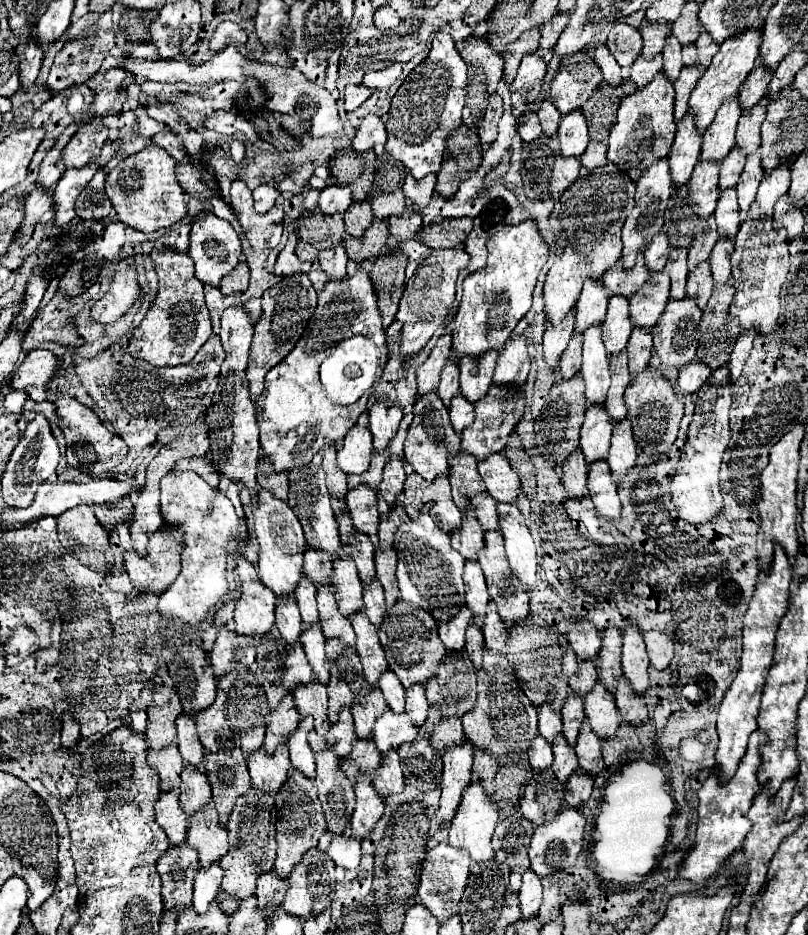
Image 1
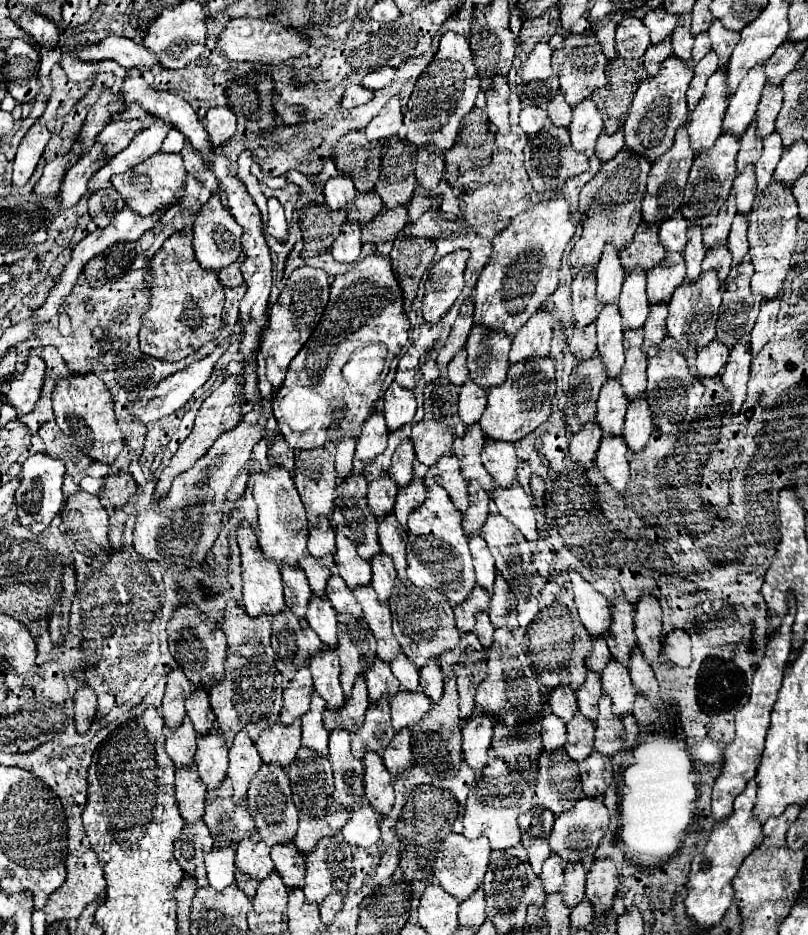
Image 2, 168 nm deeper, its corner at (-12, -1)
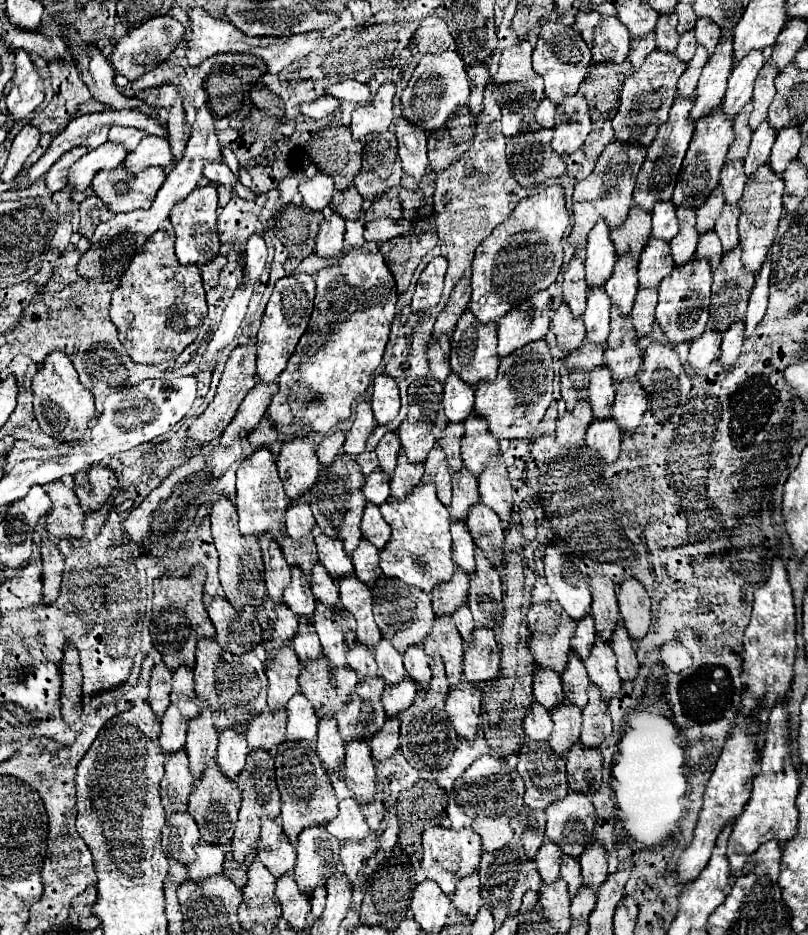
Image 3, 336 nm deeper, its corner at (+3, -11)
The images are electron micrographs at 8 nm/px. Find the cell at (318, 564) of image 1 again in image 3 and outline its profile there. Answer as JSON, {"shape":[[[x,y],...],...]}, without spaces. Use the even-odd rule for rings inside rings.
{"shape":[[[299,500],[299,504],[289,506],[287,514],[285,514],[285,530],[287,536],[293,540],[301,540],[303,536],[311,534],[315,528],[315,518],[311,514],[311,508],[307,504],[307,500]]]}

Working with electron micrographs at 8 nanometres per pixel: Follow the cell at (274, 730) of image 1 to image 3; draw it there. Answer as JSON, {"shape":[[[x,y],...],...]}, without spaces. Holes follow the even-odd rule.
{"shape":[[[285,646],[277,650],[273,660],[265,662],[267,668],[267,678],[269,678],[269,698],[267,704],[271,712],[277,708],[285,708],[285,704],[291,700],[293,694],[299,692],[299,662],[297,654],[291,646]]]}

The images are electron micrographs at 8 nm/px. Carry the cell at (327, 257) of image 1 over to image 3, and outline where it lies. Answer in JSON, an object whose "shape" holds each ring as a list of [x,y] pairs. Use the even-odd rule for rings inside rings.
{"shape":[[[335,212],[325,214],[317,234],[315,254],[321,258],[335,258],[343,250],[343,234],[345,234],[345,220]]]}

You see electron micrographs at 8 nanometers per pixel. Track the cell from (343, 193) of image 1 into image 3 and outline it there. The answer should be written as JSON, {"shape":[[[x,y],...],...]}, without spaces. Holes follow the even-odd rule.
{"shape":[[[321,172],[313,180],[299,186],[299,194],[303,196],[305,204],[311,210],[319,210],[319,212],[325,206],[329,206],[331,198],[333,198],[333,192],[335,192],[333,180],[329,176],[325,176],[325,174],[321,174]]]}

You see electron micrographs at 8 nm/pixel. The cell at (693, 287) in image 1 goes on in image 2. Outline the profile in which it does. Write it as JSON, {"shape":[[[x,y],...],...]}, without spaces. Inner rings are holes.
{"shape":[[[718,244],[718,246],[712,246],[702,262],[702,270],[710,270],[710,268],[716,268],[718,274],[720,274],[720,282],[726,280],[728,272],[730,272],[730,266],[732,266],[732,256],[730,256],[730,250],[726,244]]]}

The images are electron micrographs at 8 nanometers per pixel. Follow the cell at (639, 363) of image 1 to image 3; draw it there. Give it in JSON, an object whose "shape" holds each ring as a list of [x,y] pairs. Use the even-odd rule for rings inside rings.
{"shape":[[[637,292],[635,298],[635,306],[631,312],[631,320],[635,326],[635,332],[639,334],[637,338],[645,338],[651,334],[653,330],[653,322],[655,322],[655,304],[657,304],[657,292]]]}

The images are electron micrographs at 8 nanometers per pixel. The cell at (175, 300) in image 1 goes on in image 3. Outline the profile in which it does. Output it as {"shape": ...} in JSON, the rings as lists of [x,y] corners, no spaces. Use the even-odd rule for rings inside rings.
{"shape":[[[159,230],[149,236],[113,292],[111,320],[119,330],[121,344],[137,364],[163,364],[177,358],[197,338],[199,324],[207,316],[207,300],[201,300],[201,274],[195,266],[181,266],[173,246],[175,236],[169,232]],[[183,336],[187,344],[177,348],[177,340]]]}

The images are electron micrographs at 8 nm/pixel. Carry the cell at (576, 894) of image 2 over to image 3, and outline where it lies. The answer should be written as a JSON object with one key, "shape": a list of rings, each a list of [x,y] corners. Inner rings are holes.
{"shape":[[[563,856],[559,878],[565,880],[565,884],[567,884],[567,888],[569,888],[569,896],[573,898],[573,896],[579,892],[579,888],[581,888],[581,868],[579,868],[577,858]]]}

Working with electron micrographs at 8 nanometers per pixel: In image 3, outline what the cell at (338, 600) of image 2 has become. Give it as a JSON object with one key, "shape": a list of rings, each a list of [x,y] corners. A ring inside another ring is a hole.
{"shape":[[[315,564],[313,572],[311,572],[311,590],[313,590],[313,596],[321,604],[325,604],[325,606],[337,606],[339,604],[339,588],[321,564]]]}

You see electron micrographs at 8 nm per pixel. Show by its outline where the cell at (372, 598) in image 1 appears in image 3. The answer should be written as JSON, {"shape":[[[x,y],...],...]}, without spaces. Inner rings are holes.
{"shape":[[[361,540],[361,544],[357,546],[357,550],[351,554],[353,558],[353,566],[355,566],[355,576],[367,584],[373,586],[373,582],[381,576],[381,568],[379,568],[379,550],[373,548],[371,542]]]}

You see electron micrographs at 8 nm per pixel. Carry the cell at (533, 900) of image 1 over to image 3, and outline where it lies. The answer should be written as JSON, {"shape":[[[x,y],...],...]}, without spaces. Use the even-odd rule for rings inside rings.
{"shape":[[[545,842],[535,856],[535,864],[537,864],[537,870],[539,870],[541,882],[551,884],[553,880],[559,878],[561,848],[557,848],[557,844],[553,844],[553,842]]]}

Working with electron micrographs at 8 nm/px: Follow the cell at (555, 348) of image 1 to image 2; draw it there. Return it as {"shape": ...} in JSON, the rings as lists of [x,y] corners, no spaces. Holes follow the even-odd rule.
{"shape":[[[584,268],[576,274],[572,282],[572,312],[574,312],[574,326],[584,328],[596,320],[600,304],[596,300],[596,276],[592,270]]]}

